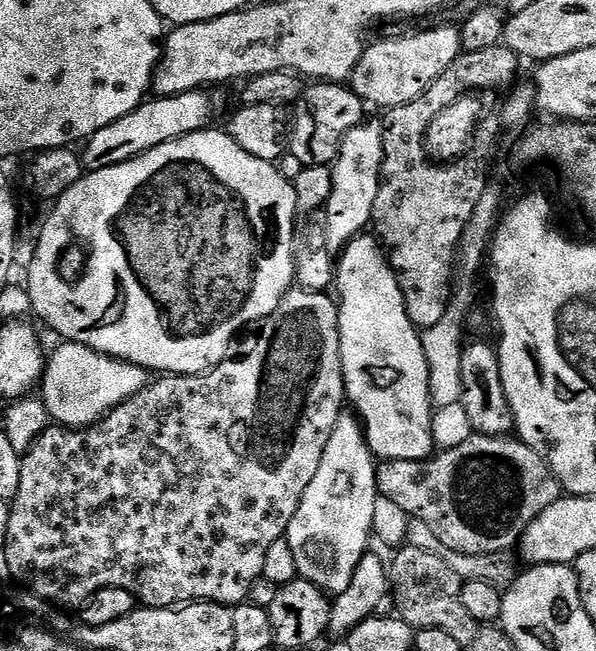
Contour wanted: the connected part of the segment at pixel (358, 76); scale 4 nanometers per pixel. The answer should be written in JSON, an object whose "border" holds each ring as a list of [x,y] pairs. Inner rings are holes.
{"border":[[[436,28],[433,32],[424,32],[421,36],[408,36],[405,40],[384,40],[381,44],[369,43],[364,49],[358,66],[351,74],[350,87],[364,100],[365,105],[381,110],[401,108],[420,99],[436,79],[460,57],[460,28]]]}

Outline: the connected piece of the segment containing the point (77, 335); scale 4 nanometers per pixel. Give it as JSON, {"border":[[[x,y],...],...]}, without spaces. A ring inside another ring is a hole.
{"border":[[[215,126],[180,136],[177,140],[171,140],[162,146],[154,146],[154,150],[143,152],[133,160],[109,168],[85,171],[81,179],[51,205],[52,213],[49,214],[48,221],[40,232],[40,241],[36,244],[36,253],[32,256],[32,265],[28,268],[26,281],[32,299],[32,312],[40,315],[58,335],[64,336],[60,338],[74,344],[87,344],[94,351],[101,352],[103,356],[125,360],[128,364],[137,364],[139,368],[146,368],[152,374],[198,376],[201,372],[216,367],[218,363],[216,355],[227,350],[228,339],[239,328],[244,328],[255,320],[263,321],[271,317],[279,309],[285,292],[293,287],[296,274],[294,241],[298,236],[296,202],[298,206],[295,183],[285,177],[273,161],[254,158],[254,154],[246,154],[246,150],[242,150],[242,146],[238,146],[238,142],[234,142],[234,138],[228,135],[227,131],[220,129],[219,132]],[[75,240],[84,244],[88,253],[84,256],[84,272],[78,273],[76,280],[67,280],[60,273],[60,259]]]}

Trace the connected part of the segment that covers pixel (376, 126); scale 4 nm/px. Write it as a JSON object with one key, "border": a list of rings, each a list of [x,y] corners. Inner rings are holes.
{"border":[[[379,119],[371,120],[354,126],[344,135],[340,143],[340,155],[336,157],[332,168],[332,189],[326,203],[326,211],[332,217],[327,217],[326,227],[328,249],[333,254],[347,248],[348,241],[355,240],[358,233],[372,223],[372,211],[378,198],[380,171],[384,163],[384,126]]]}

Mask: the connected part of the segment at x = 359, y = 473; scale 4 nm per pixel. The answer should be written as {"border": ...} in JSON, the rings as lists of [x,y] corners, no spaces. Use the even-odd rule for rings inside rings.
{"border":[[[341,422],[327,441],[322,436],[314,440],[318,440],[318,448],[314,448],[316,444],[296,444],[292,448],[295,454],[290,471],[309,478],[298,510],[288,523],[286,539],[294,554],[299,579],[309,580],[325,594],[339,594],[348,589],[360,559],[370,548],[368,538],[373,535],[378,468],[372,465],[374,457],[359,423]]]}

